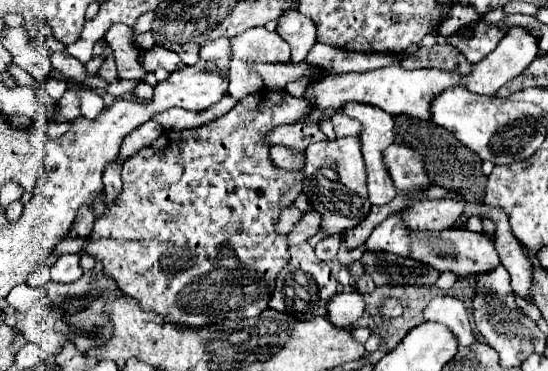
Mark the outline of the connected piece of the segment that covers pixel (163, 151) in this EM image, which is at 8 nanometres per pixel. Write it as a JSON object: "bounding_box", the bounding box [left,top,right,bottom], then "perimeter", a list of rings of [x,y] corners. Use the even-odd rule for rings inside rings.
{"bounding_box":[81,89,309,327],"perimeter":[[[265,89],[265,91],[257,91],[257,93],[247,95],[229,113],[225,113],[223,117],[219,117],[207,125],[201,125],[195,129],[183,129],[183,131],[167,131],[167,133],[159,135],[153,143],[139,149],[135,155],[131,155],[125,161],[125,165],[123,165],[123,189],[121,189],[119,197],[115,199],[114,205],[109,207],[108,213],[94,222],[92,237],[83,239],[81,255],[91,255],[97,263],[103,265],[103,273],[111,275],[129,295],[139,293],[139,303],[143,309],[151,309],[151,311],[167,317],[167,321],[173,321],[173,323],[181,321],[181,323],[191,325],[191,327],[201,327],[201,325],[215,323],[219,319],[239,319],[239,317],[259,315],[269,305],[271,293],[275,289],[277,273],[289,261],[287,239],[285,239],[285,235],[277,235],[273,225],[279,217],[279,211],[283,207],[289,207],[295,201],[295,197],[303,191],[303,183],[305,183],[303,171],[289,173],[289,171],[281,171],[281,169],[273,167],[273,163],[269,159],[269,145],[265,143],[265,135],[273,127],[285,125],[285,123],[295,123],[307,113],[309,113],[309,105],[305,103],[305,99],[297,99],[297,97],[289,95],[287,91]],[[113,230],[119,230],[119,239],[113,237]]]}

